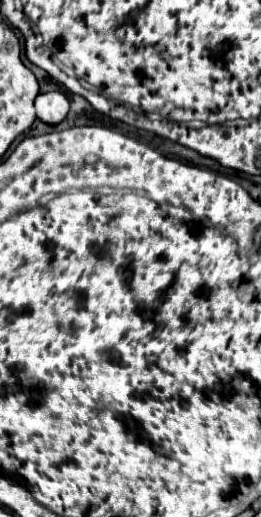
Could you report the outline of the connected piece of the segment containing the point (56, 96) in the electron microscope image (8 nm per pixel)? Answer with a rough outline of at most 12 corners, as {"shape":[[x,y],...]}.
{"shape":[[62,92],[36,96],[36,116],[60,124],[68,114]]}

